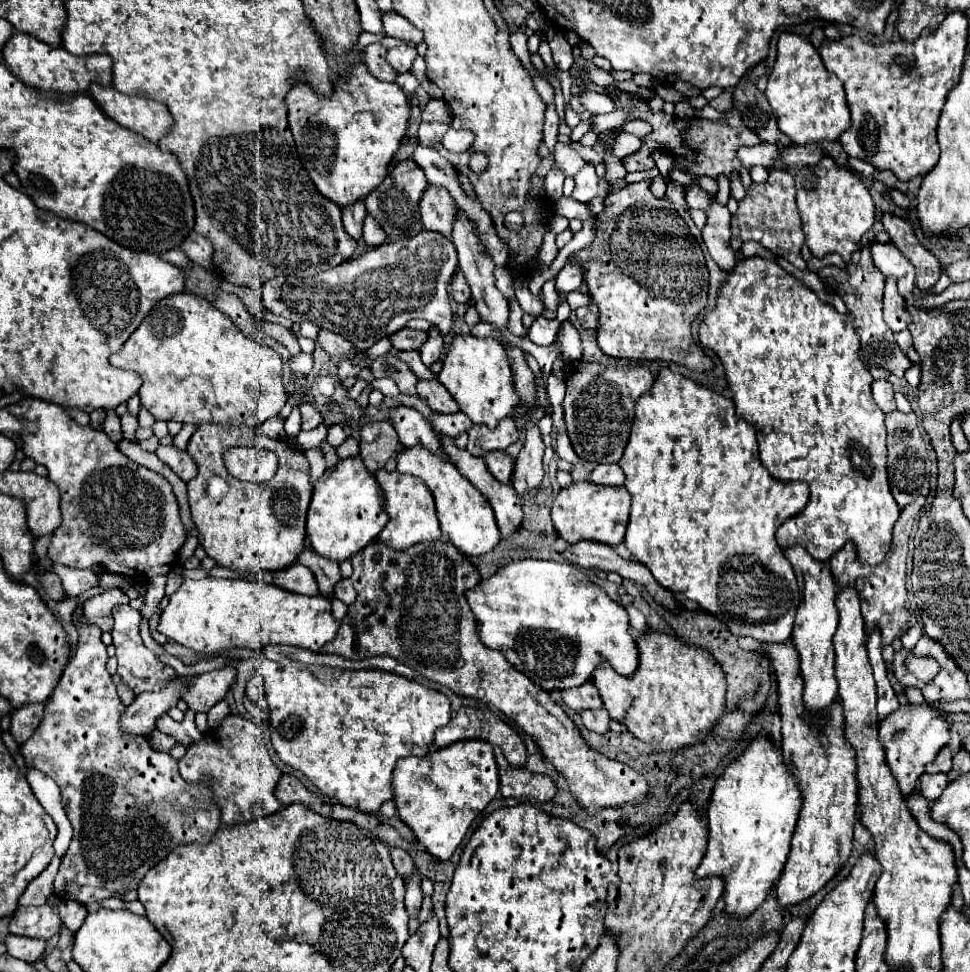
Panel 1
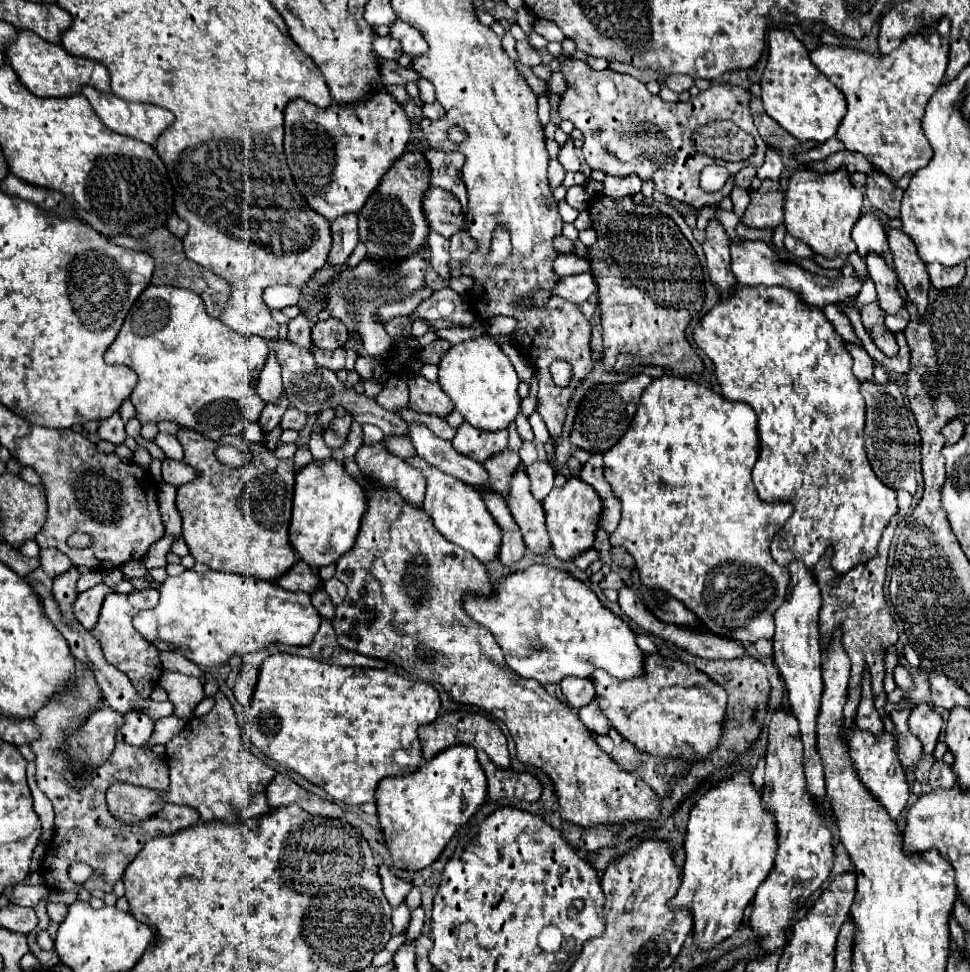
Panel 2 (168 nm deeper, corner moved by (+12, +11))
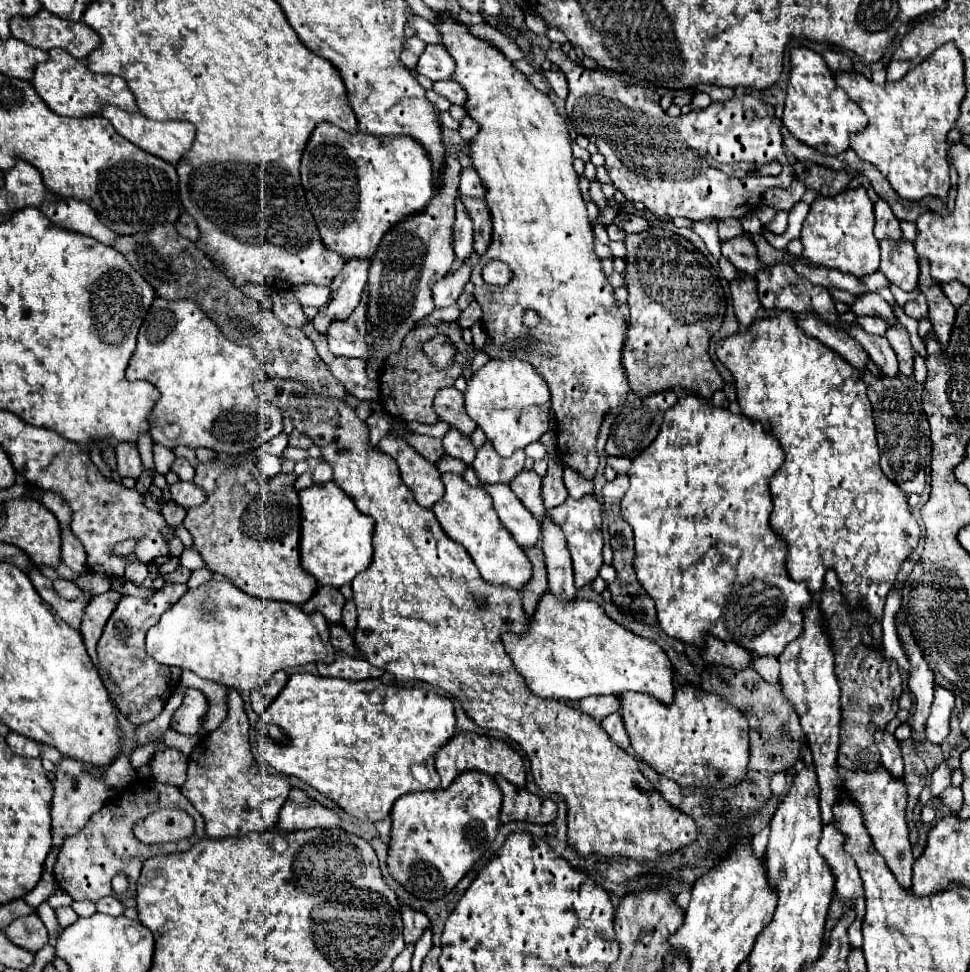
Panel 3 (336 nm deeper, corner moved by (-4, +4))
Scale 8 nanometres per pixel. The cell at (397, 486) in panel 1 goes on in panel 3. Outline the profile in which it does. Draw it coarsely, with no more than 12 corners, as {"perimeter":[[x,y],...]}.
{"perimeter":[[400,437],[378,449],[398,463],[402,481],[422,507],[444,495],[440,471]]}

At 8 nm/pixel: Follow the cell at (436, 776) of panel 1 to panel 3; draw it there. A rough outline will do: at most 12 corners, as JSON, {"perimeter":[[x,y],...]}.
{"perimeter":[[464,773],[392,807],[390,875],[444,897],[490,849],[500,787]]}

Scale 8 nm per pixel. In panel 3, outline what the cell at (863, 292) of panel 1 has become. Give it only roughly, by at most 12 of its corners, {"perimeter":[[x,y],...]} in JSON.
{"perimeter":[[892,325],[886,331],[900,373],[912,377],[914,349],[904,325]]}

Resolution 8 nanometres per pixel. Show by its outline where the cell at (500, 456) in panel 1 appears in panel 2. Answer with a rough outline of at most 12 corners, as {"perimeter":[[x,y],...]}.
{"perimeter":[[504,450],[484,468],[492,488],[502,498],[510,494],[510,480],[520,466],[516,452]]}

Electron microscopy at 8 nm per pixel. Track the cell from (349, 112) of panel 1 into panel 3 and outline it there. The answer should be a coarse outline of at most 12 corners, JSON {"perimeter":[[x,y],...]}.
{"perimeter":[[320,123],[302,187],[322,243],[372,257],[432,197],[410,137]]}

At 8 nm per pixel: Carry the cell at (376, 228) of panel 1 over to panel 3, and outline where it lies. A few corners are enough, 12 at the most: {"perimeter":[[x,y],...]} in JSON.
{"perimeter":[[368,285],[356,311],[330,325],[334,355],[366,357]]}

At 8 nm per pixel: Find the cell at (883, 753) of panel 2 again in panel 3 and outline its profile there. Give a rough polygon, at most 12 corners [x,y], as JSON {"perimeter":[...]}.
{"perimeter":[[882,765],[840,769],[890,871],[910,889],[908,793]]}

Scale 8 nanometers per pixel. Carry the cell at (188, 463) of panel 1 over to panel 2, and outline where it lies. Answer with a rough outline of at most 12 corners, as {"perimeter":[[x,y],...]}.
{"perimeter":[[162,462],[162,480],[178,488],[196,478],[184,462]]}

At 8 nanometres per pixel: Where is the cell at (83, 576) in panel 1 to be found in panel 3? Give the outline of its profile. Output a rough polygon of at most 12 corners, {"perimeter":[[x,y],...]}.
{"perimeter":[[70,531],[62,533],[62,561],[86,571],[84,547]]}

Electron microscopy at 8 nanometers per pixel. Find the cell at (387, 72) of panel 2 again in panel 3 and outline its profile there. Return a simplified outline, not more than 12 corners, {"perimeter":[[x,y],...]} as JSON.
{"perimeter":[[434,81],[432,89],[454,105],[464,105],[466,93],[454,81]]}

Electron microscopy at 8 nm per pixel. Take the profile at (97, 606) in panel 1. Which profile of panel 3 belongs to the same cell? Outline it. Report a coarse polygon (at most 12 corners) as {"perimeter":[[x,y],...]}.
{"perimeter":[[106,591],[90,599],[82,637],[92,663],[96,643],[106,621],[120,601],[118,591]]}

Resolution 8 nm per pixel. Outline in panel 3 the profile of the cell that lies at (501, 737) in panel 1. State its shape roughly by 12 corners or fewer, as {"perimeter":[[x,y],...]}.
{"perimeter":[[458,733],[436,753],[448,787],[462,771],[526,785],[522,757],[506,741]]}

